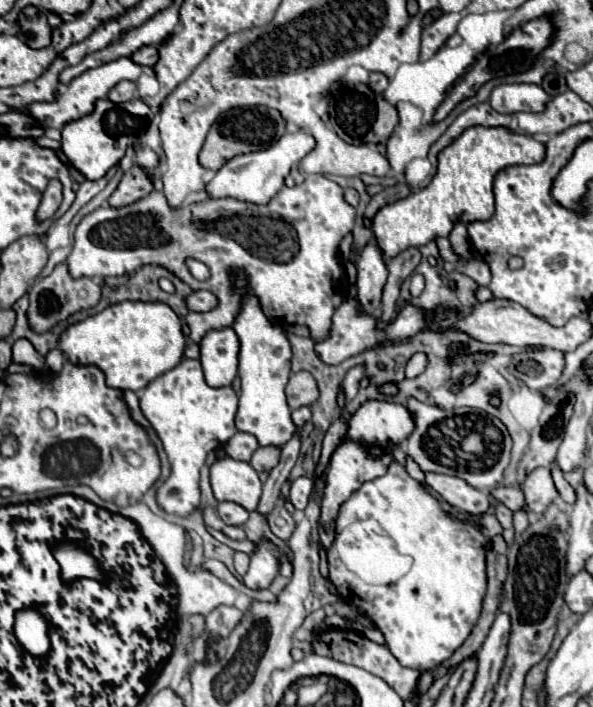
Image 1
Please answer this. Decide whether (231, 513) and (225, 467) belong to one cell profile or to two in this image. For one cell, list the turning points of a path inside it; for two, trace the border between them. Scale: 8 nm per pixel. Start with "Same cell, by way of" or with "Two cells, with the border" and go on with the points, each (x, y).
Two cells, with the border (219, 503), (225, 501), (233, 502), (239, 504), (242, 508), (245, 508), (249, 513)

